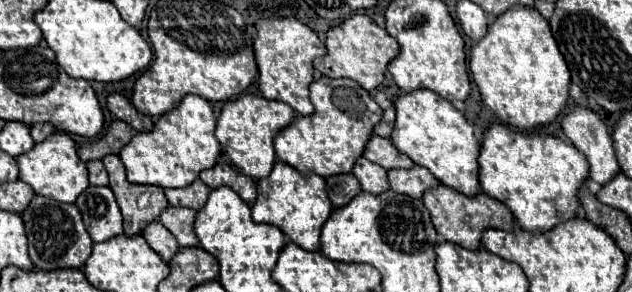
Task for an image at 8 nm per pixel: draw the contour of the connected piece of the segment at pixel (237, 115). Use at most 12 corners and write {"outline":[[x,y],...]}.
{"outline":[[242,94],[216,122],[222,154],[258,180],[276,162],[274,136],[294,110]]}

